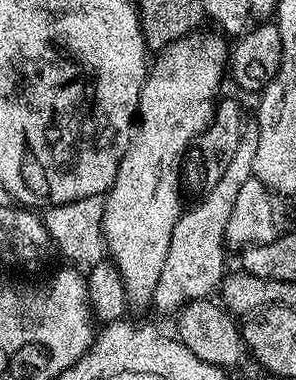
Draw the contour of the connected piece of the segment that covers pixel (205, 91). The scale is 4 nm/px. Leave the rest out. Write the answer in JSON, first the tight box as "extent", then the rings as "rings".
{"extent":[102,33,228,307],"rings":[[[195,33],[170,44],[155,56],[156,63],[149,64],[146,80],[140,89],[136,126],[130,144],[120,161],[120,169],[116,169],[116,181],[112,181],[104,196],[102,231],[105,250],[109,262],[120,273],[126,286],[127,300],[133,306],[134,303],[138,307],[151,306],[156,281],[160,281],[160,269],[164,269],[164,257],[168,257],[168,241],[172,241],[172,229],[183,210],[182,199],[178,196],[178,170],[182,167],[186,150],[212,121],[220,98],[218,86],[222,83],[222,75],[224,79],[228,71],[227,40],[218,33],[202,34]]]}

